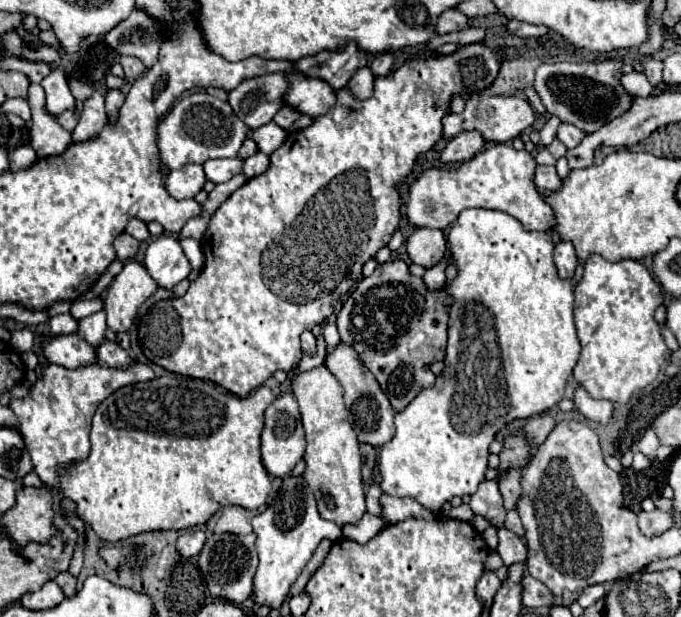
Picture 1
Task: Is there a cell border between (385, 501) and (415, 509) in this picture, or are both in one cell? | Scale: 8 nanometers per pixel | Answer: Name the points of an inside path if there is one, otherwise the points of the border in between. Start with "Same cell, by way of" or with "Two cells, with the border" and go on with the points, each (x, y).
Same cell, by way of (400, 510)

